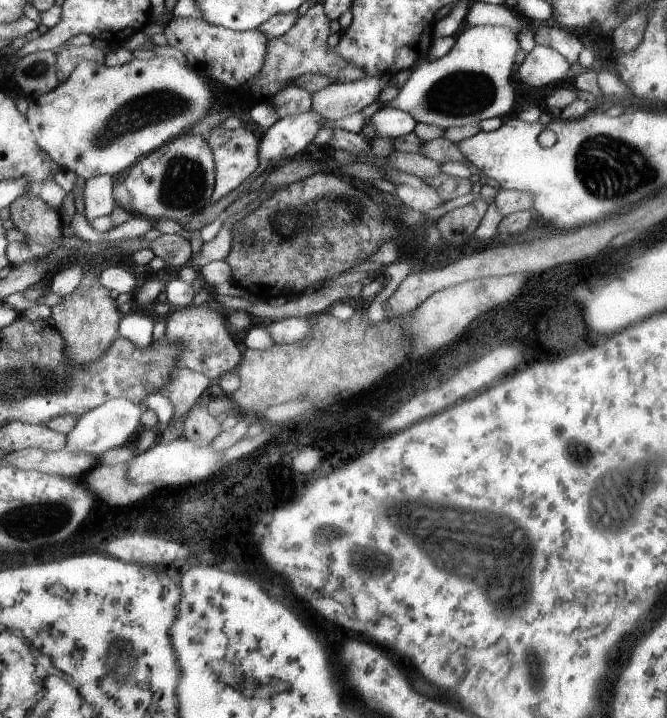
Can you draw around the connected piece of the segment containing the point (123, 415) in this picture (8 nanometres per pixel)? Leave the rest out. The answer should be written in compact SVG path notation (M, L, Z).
M115 397L102 402L99 406L88 410L76 419L76 423L67 434L67 445L69 452L82 452L90 455L100 455L107 449L121 446L134 438L137 434L137 427L141 427L140 414L142 405L135 404L123 397Z

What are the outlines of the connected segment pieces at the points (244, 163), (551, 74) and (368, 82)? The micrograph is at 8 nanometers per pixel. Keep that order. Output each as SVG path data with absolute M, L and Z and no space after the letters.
M213 127L206 136L217 169L212 203L231 192L258 165L259 139L246 128Z
M535 45L518 66L517 76L530 87L547 86L566 78L569 66L552 48Z
M366 75L355 82L328 84L310 93L311 109L327 120L340 119L359 112L377 99L380 78Z

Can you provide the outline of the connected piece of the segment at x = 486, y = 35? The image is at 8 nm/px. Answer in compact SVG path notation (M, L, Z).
M475 25L461 32L455 44L445 56L434 61L421 60L409 74L405 84L398 89L398 94L385 106L406 112L417 123L425 123L442 129L449 126L477 124L484 118L508 117L508 110L513 104L513 88L511 88L511 70L513 56L517 52L517 33L505 25Z

